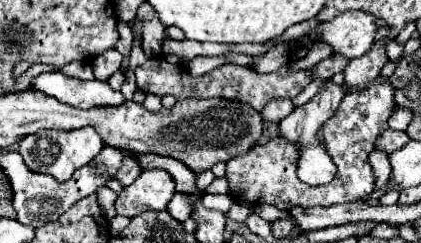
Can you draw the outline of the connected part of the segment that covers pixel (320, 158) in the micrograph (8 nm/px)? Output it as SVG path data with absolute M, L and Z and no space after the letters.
M327 82L307 104L295 108L287 118L283 118L279 122L279 136L285 138L291 144L297 144L299 148L299 160L297 160L297 176L301 178L301 182L311 184L311 186L319 186L319 184L329 184L335 178L335 164L331 160L331 156L327 154L325 142L319 138L319 130L323 128L323 124L335 114L335 110L339 108L339 102L345 94L343 86L337 86L333 82Z

